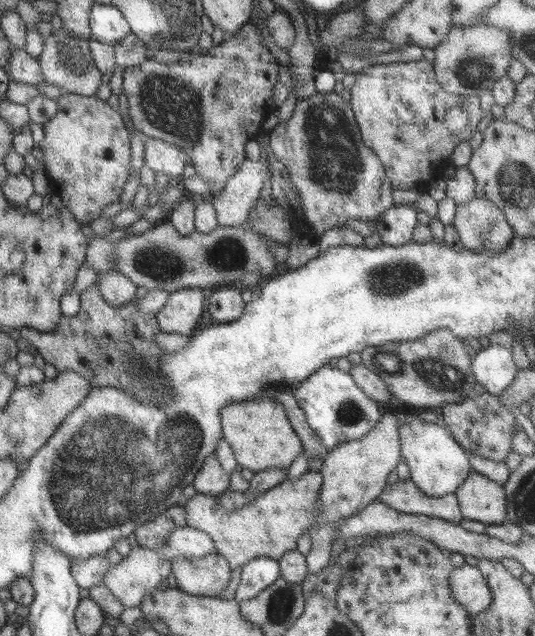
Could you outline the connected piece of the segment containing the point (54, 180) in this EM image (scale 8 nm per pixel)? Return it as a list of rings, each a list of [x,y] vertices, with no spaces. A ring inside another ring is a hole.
[[[66,92],[57,99],[57,113],[53,119],[43,123],[44,138],[40,141],[41,164],[51,186],[61,197],[62,203],[84,225],[99,218],[105,205],[120,200],[123,187],[131,175],[131,151],[129,133],[125,129],[123,117],[105,100],[95,96],[84,96]]]

